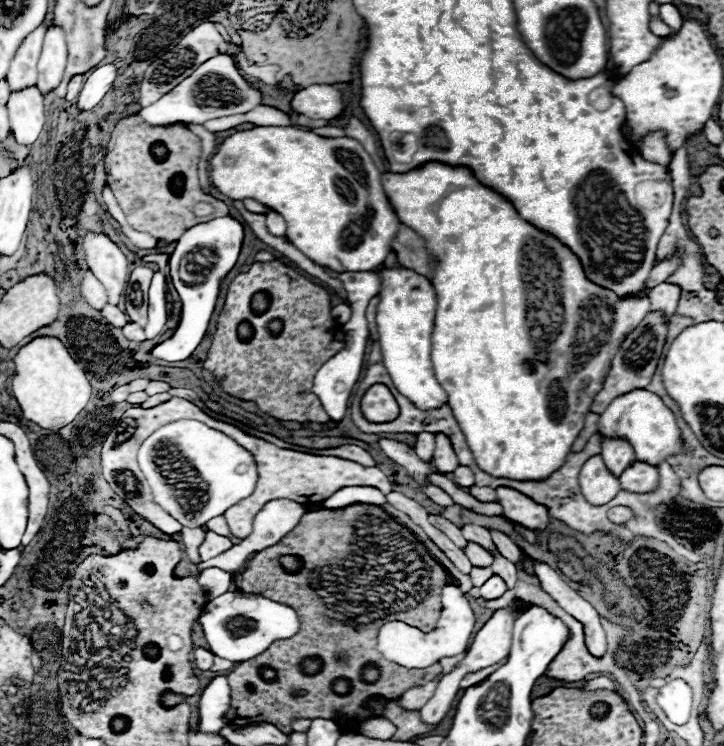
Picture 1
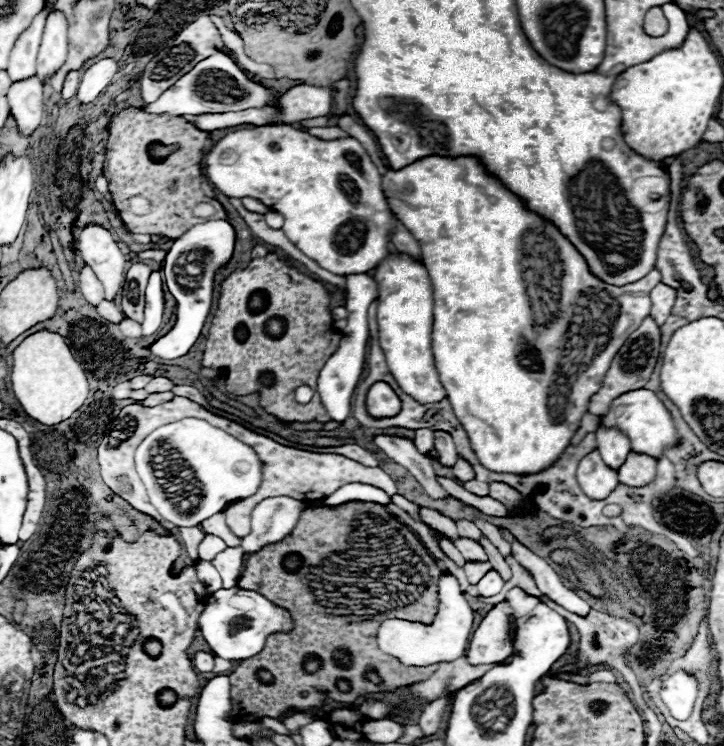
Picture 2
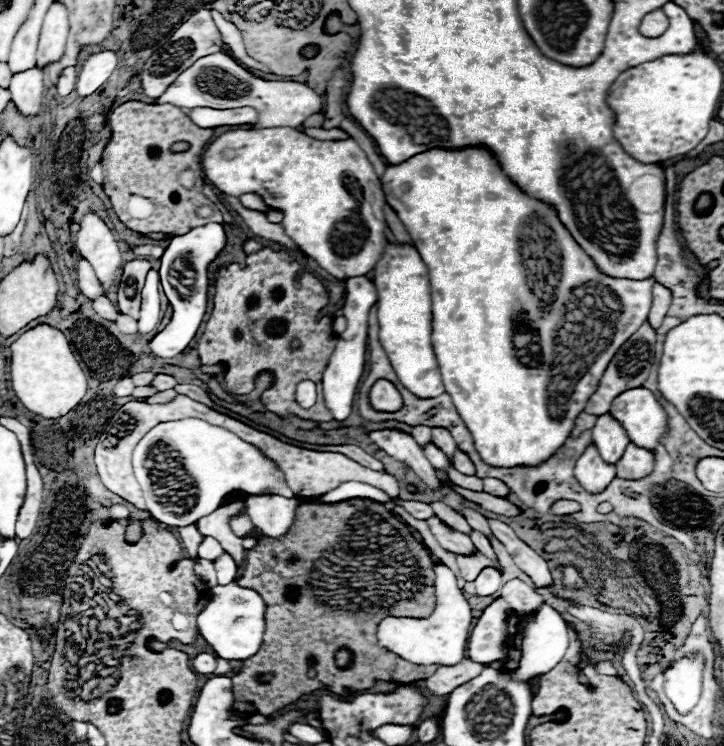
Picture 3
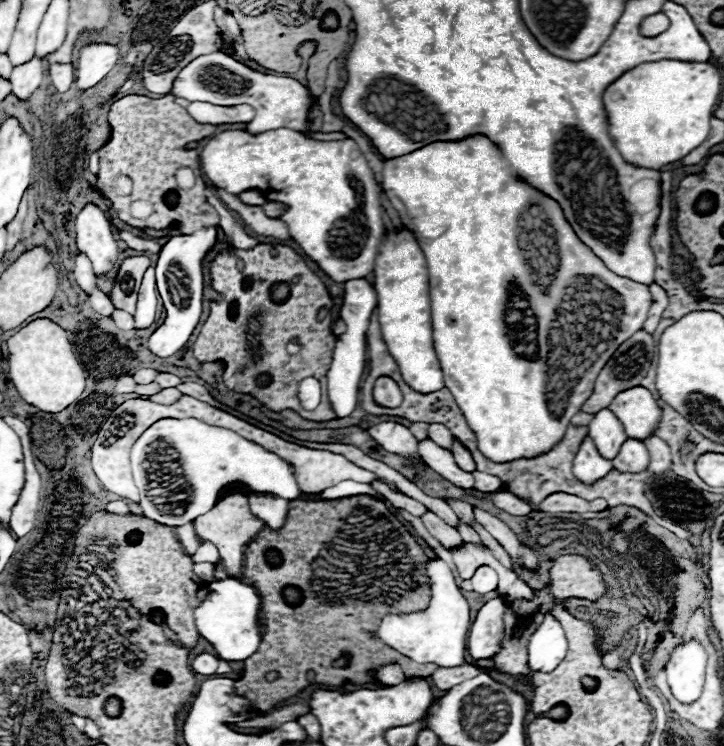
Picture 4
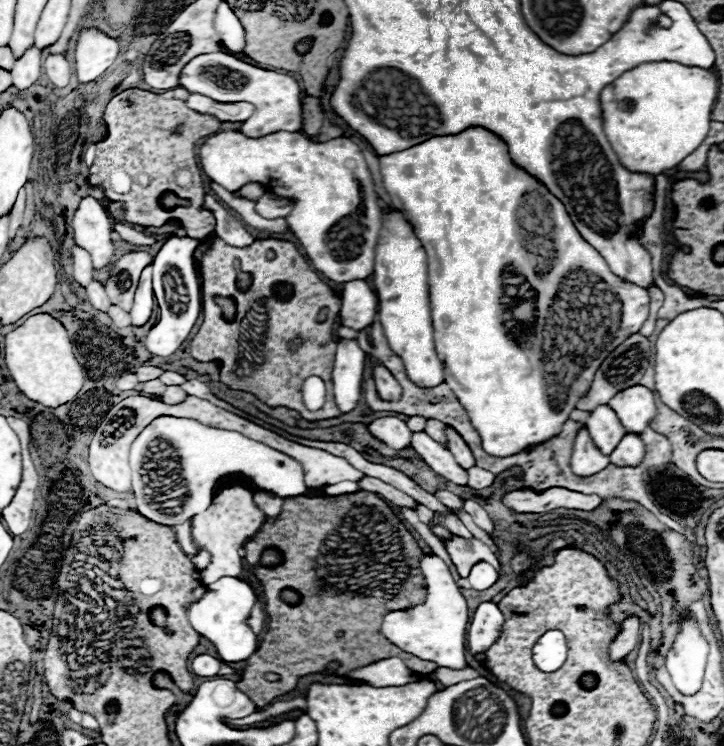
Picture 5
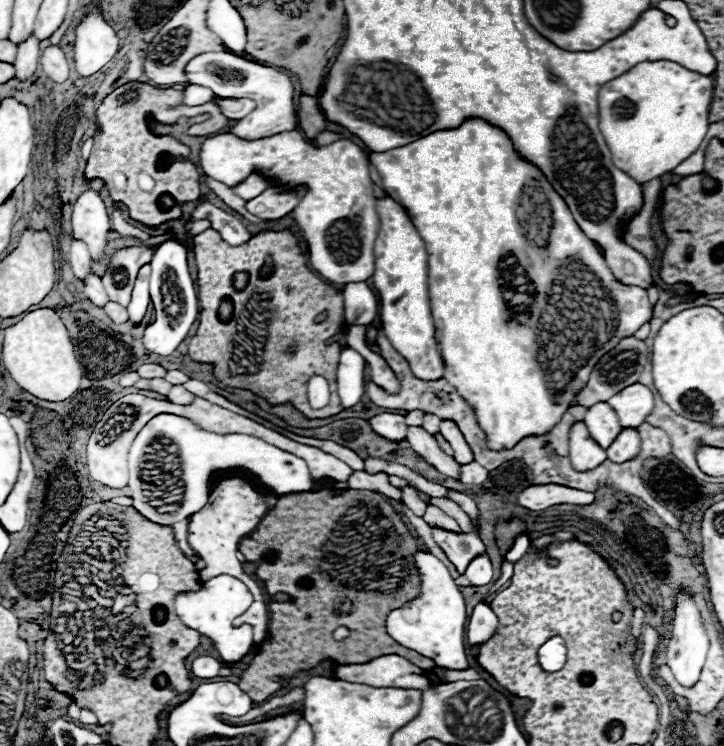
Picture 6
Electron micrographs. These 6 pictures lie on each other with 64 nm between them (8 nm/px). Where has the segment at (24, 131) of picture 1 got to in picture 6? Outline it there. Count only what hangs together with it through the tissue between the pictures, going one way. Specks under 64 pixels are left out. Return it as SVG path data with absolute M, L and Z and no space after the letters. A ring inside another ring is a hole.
M28 36L24 42L20 42L18 46L18 56L16 56L16 76L20 80L26 80L34 74L34 70L38 68L38 58L40 58L40 48L38 48L38 40L32 36Z

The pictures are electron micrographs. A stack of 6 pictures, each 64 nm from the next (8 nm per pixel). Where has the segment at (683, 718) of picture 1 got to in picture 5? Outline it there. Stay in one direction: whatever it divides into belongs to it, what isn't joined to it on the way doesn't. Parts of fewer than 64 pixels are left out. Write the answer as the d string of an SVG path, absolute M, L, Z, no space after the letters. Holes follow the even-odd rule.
M688 610L678 626L676 640L666 656L666 668L674 686L682 694L696 694L702 686L708 658L708 642L702 636L696 618Z

